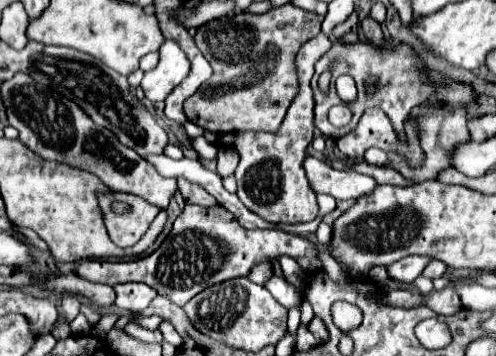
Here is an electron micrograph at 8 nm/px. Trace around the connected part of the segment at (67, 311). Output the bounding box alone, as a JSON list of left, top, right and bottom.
[63,295,81,323]

